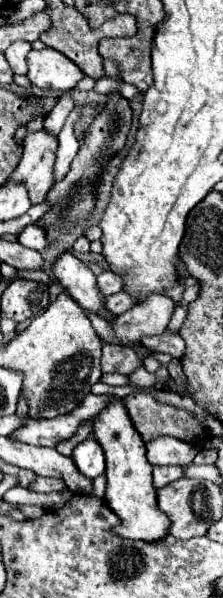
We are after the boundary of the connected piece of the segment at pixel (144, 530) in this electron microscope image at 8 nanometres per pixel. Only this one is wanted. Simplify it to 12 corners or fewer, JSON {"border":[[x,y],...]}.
{"border":[[120,399],[94,421],[112,533],[162,541],[152,465]]}

